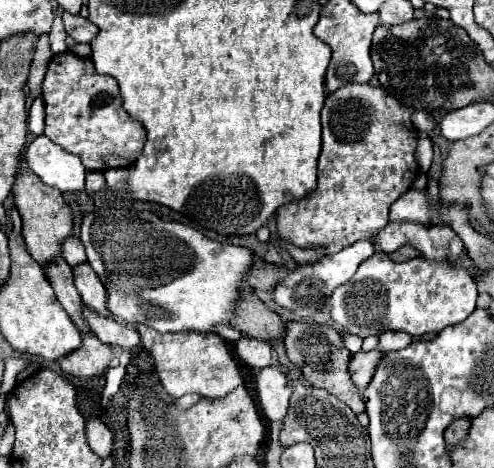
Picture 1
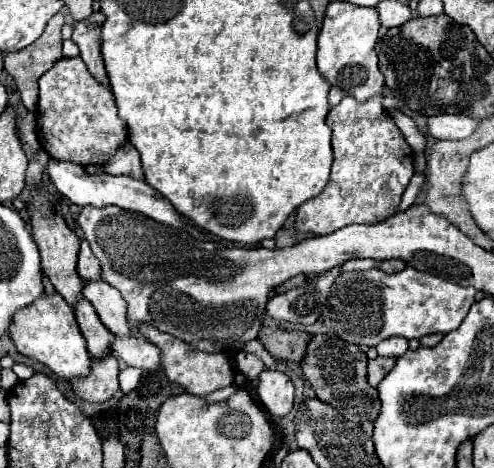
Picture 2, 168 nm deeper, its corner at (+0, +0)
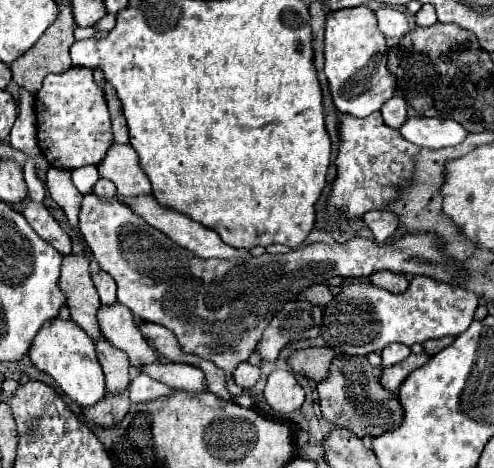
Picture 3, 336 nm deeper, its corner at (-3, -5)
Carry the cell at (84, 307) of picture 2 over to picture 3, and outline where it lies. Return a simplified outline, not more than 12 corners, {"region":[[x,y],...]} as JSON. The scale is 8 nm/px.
{"region":[[106,339],[96,341],[96,353],[108,393],[126,391],[130,363],[126,353]]}

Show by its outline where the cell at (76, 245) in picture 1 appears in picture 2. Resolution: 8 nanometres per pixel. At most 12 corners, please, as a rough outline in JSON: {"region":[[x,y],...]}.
{"region":[[85,240],[77,268],[83,280],[99,280],[99,260]]}

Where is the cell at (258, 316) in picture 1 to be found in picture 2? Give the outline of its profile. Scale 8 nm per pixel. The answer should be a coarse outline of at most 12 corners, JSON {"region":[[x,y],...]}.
{"region":[[259,330],[257,340],[277,360],[301,362],[307,332]]}

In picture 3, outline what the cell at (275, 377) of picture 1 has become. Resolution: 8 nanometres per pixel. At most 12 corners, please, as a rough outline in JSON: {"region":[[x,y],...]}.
{"region":[[274,371],[264,389],[266,403],[292,413],[304,389],[290,371]]}

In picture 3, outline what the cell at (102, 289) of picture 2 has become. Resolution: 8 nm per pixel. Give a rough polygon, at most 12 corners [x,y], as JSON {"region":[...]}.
{"region":[[102,305],[104,339],[124,351],[130,365],[160,363],[136,327],[130,309]]}

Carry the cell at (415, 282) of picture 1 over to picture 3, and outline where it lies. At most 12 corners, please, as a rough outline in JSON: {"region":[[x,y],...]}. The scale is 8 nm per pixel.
{"region":[[414,277],[350,283],[322,337],[346,355],[464,333],[478,297]]}

